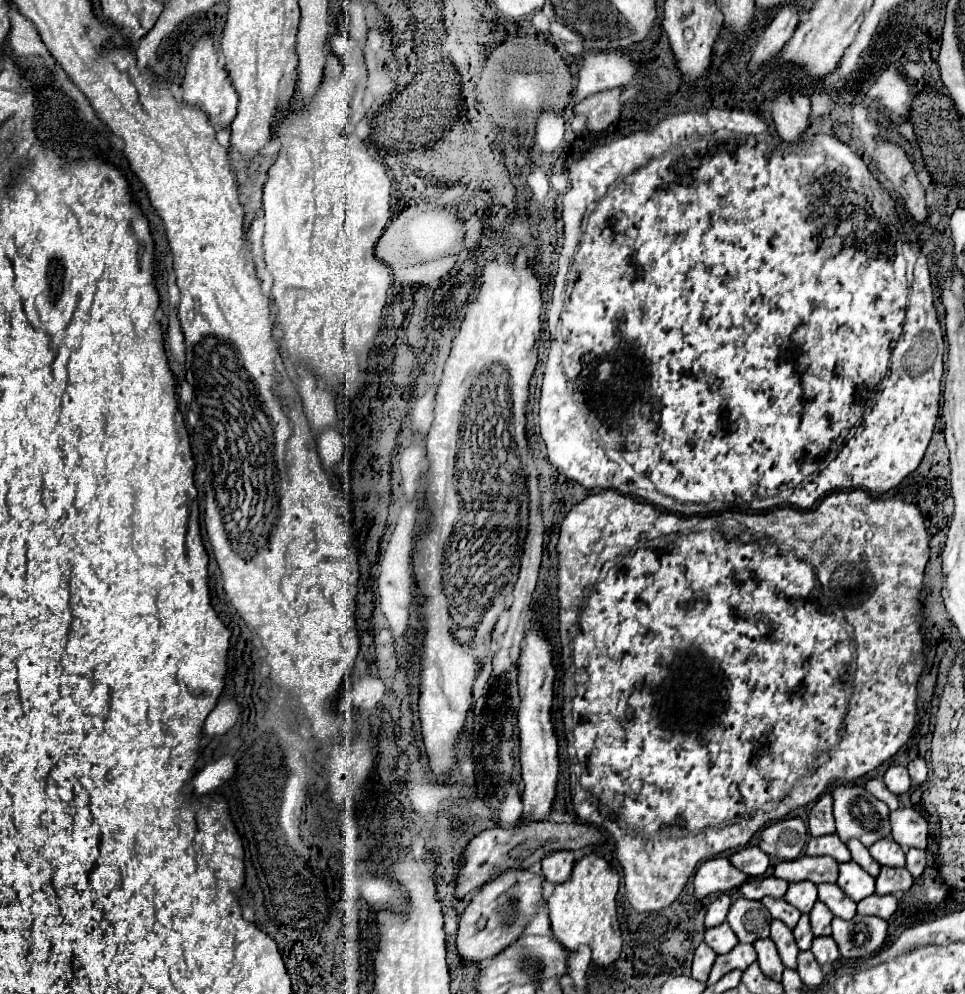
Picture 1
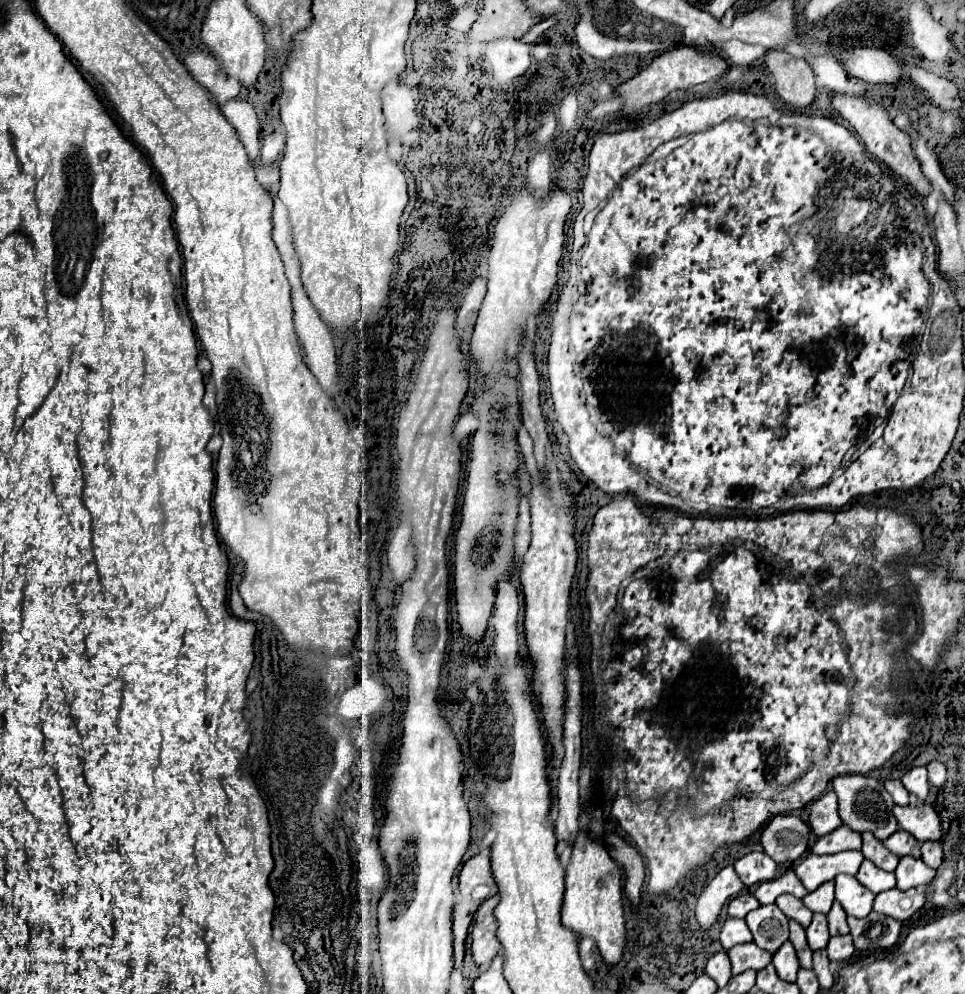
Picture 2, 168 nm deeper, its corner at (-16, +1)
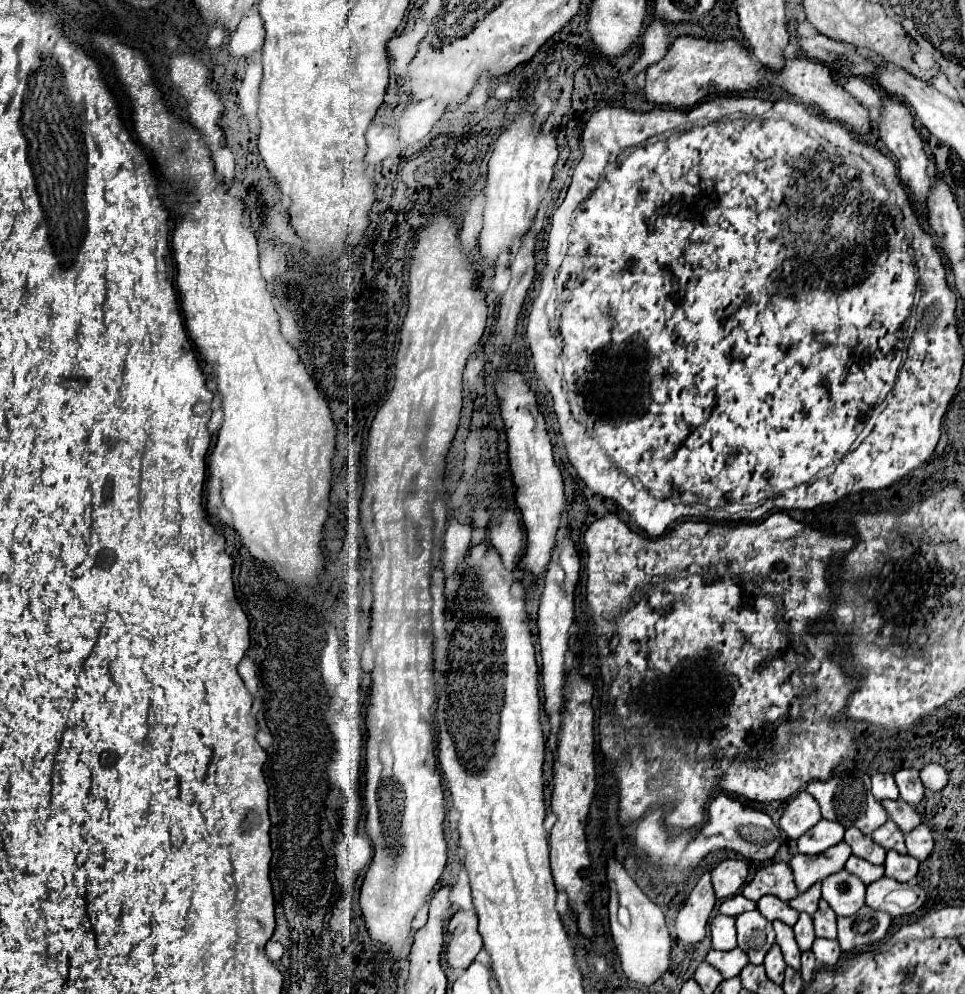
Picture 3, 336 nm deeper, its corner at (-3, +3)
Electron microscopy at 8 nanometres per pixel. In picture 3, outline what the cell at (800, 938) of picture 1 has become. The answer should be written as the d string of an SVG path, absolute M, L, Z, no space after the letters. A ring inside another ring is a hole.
M801 913L799 921L795 923L793 927L795 931L795 939L797 939L797 945L801 951L809 951L811 945L813 945L813 939L815 939L815 933L813 933L813 921L807 913Z

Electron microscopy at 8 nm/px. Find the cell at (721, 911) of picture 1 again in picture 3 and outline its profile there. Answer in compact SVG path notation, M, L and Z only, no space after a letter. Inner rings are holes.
M741 893L733 895L731 899L725 899L721 903L721 907L719 907L719 911L723 915L729 915L729 917L737 917L737 915L741 915L745 911L753 911L753 909L757 909L757 905L753 901L749 901L749 899L745 899Z

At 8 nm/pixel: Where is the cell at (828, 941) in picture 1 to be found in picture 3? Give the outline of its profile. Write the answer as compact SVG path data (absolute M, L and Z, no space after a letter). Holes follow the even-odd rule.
M815 939L811 951L815 953L815 957L817 957L819 963L829 965L829 967L833 967L839 961L839 955L841 955L839 943L835 939Z

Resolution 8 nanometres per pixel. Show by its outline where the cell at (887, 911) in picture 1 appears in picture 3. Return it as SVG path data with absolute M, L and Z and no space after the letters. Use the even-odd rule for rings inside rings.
M879 879L867 885L867 905L871 909L887 911L893 917L903 913L913 913L919 909L927 899L927 893L919 885L911 886L909 883L897 883L895 879Z

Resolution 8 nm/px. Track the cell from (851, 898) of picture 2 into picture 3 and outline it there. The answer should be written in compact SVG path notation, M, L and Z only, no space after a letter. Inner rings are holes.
M841 869L823 879L823 899L831 905L837 915L853 915L865 903L865 883Z

